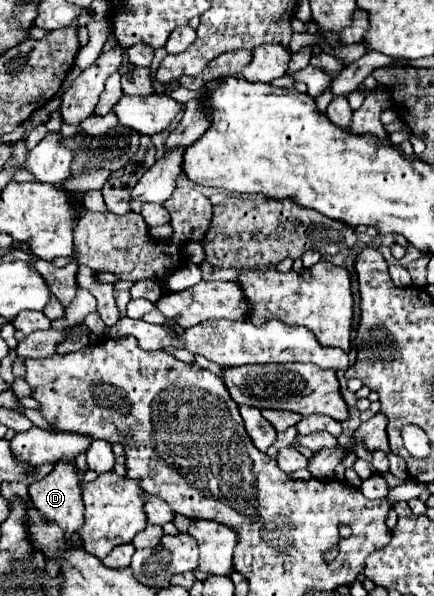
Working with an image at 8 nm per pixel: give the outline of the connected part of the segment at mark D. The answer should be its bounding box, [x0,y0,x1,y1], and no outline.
[28,463,84,539]

